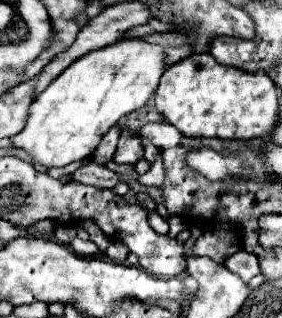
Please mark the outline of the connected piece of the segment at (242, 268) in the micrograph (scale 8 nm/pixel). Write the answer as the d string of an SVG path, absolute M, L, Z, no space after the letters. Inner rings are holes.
M243 249L237 251L237 253L233 253L233 255L229 255L229 257L225 257L223 265L229 267L229 271L233 271L235 275L239 275L245 283L259 273L257 257L251 255L251 253L247 253L247 251L243 251Z

